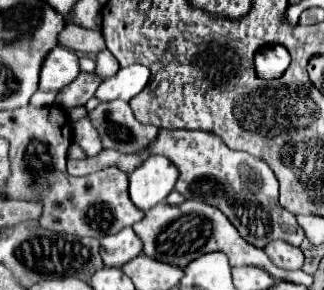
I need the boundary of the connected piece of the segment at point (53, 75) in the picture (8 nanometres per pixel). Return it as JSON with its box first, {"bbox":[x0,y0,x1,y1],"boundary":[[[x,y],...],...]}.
{"bbox":[40,47,80,91],"boundary":[[[54,47],[44,59],[44,67],[40,71],[40,89],[42,91],[60,91],[70,85],[80,73],[78,55],[66,47]]]}

